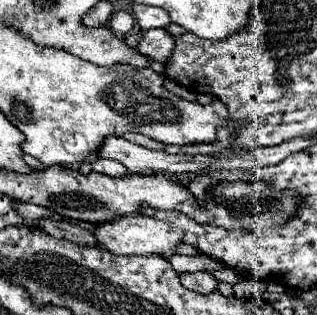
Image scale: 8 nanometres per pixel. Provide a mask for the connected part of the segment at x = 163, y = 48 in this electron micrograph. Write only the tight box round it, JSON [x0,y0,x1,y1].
[136,28,174,64]

